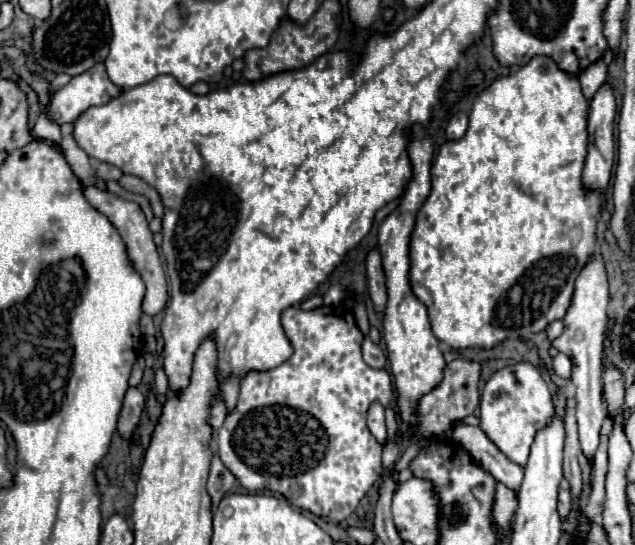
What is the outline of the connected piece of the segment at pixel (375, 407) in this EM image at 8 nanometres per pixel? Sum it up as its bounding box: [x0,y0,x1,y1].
[368,402,388,446]

